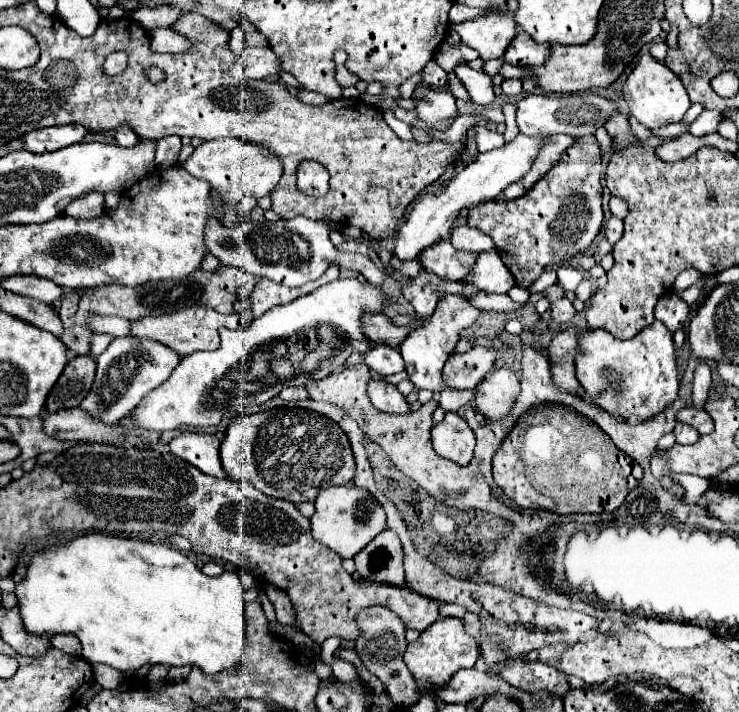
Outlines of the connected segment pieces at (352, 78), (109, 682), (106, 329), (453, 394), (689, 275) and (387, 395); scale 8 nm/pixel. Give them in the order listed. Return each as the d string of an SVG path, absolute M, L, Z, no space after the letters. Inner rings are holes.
M337 50L335 54L336 70L335 70L335 79L341 87L349 87L349 85L355 85L359 79L357 75L353 75L351 71L347 71L345 66L340 64L340 54L344 54L343 50Z
M97 663L93 671L95 671L95 681L103 689L115 689L121 683L121 679L123 679L123 673L121 671L115 671L113 667L103 665L103 663Z
M89 315L89 321L91 321L91 329L95 333L111 333L115 337L129 335L131 323L133 323L133 321L121 319L121 317L97 317L97 315Z
M445 389L439 393L439 407L443 411L457 411L459 407L467 405L473 399L473 391L457 391L457 389Z
M685 269L677 279L675 279L675 285L673 285L673 291L675 293L681 293L683 289L691 287L693 283L697 283L703 275L697 271L697 269Z
M371 377L367 383L367 395L375 409L385 413L409 413L405 397L397 391L395 385L389 385L377 377Z

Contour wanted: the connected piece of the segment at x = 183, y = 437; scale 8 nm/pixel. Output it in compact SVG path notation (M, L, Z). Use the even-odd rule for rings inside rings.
M183 431L179 437L169 441L169 449L173 455L189 461L205 475L227 477L219 461L219 445L221 441L215 435L195 431Z

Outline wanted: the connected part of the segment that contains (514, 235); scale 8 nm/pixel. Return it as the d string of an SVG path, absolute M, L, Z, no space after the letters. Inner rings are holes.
M593 135L581 137L573 147L565 149L557 167L553 167L543 179L539 179L525 195L513 201L487 201L469 209L467 215L469 227L479 227L495 243L495 249L501 255L501 261L511 271L515 285L529 289L533 281L543 273L547 265L557 265L567 261L577 253L587 251L593 239L599 235L603 225L601 209L601 149Z

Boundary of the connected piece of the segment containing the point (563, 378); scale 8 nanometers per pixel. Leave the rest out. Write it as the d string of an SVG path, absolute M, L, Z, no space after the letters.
M573 327L559 331L549 343L549 363L557 387L561 387L563 391L571 391L579 397L585 397L583 387L575 377L577 347L579 347L579 333Z

